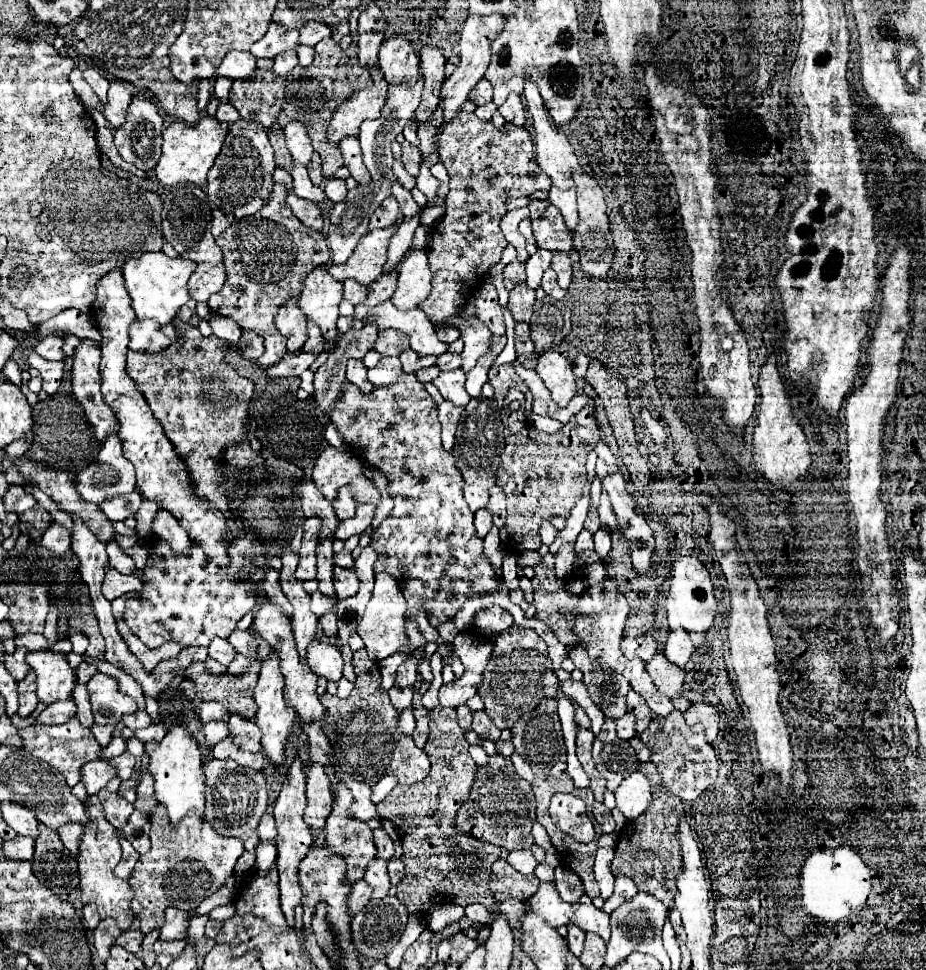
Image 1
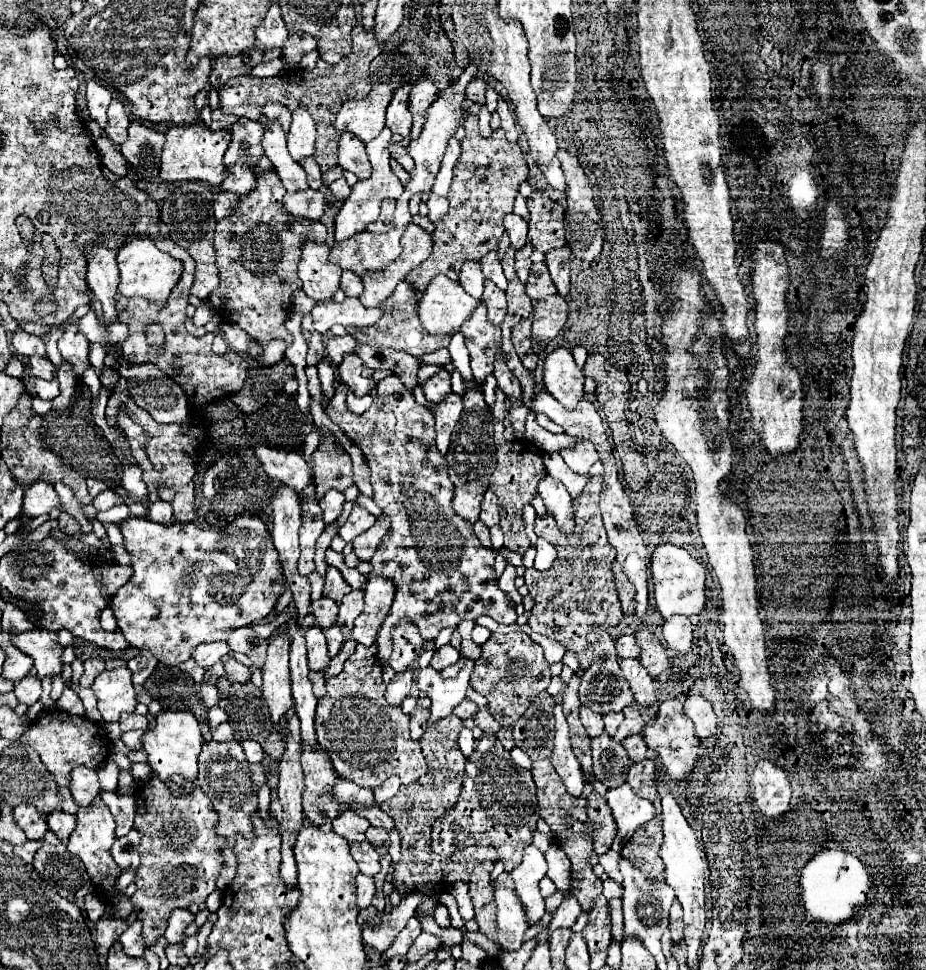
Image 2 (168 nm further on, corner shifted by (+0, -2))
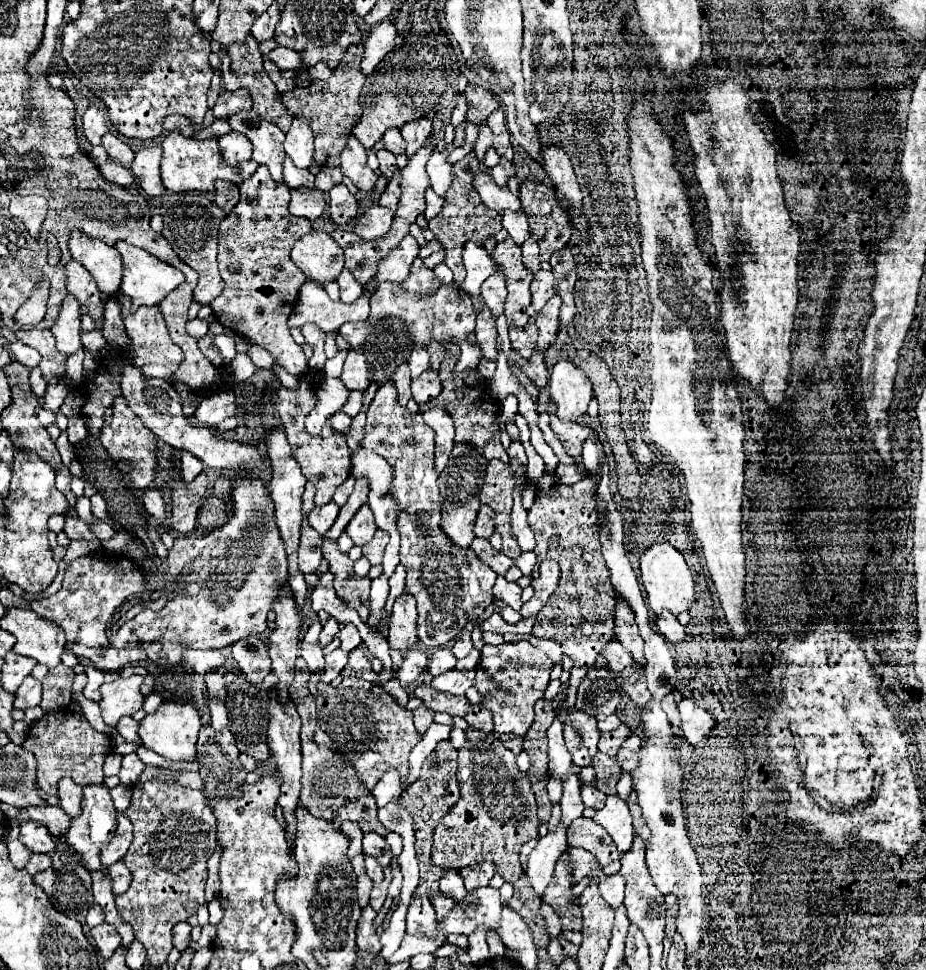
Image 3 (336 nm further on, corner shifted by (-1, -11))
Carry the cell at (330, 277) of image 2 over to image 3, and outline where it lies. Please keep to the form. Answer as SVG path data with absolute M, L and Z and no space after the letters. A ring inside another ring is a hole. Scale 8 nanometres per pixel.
M317 229L295 243L291 259L309 279L319 281L321 285L337 279L343 269L343 249L329 233Z

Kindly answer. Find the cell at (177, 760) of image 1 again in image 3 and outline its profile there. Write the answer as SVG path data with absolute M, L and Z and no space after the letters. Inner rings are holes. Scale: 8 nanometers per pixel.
M163 701L155 713L149 713L145 715L145 719L139 721L139 737L147 749L153 749L169 761L195 761L195 743L199 727L201 717L195 705Z

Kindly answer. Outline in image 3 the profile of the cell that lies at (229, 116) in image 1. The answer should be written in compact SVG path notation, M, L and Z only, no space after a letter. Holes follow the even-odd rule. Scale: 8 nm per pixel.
M215 119L213 121L213 125L211 127L203 127L203 129L199 129L197 133L195 133L195 137L197 139L207 139L207 137L221 137L221 135L225 135L225 133L229 133L231 131L231 127L229 127L229 123L225 121L225 119Z

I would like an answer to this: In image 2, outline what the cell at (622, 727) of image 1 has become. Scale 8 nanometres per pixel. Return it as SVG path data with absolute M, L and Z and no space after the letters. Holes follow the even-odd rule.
M618 712L618 714L606 714L606 716L604 716L606 732L612 736L612 734L618 730L618 726L620 726L622 720L624 720L624 714L622 714L622 712Z

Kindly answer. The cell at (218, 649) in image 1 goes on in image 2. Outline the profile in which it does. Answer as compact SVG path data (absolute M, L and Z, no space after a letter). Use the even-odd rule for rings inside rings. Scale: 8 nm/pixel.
M210 642L210 644L200 644L194 652L194 660L202 668L210 668L212 664L220 662L230 654L230 646L226 642Z

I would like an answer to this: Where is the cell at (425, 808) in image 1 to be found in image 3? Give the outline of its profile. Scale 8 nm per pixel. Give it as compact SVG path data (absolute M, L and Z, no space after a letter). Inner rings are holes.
M445 739L441 741L435 751L425 759L421 777L405 791L401 805L411 813L415 821L415 851L419 859L419 869L421 869L421 881L439 881L443 875L441 867L433 867L429 861L431 853L431 843L433 843L433 831L439 825L439 821L451 811L451 807L459 799L459 783L457 783L457 749L453 749L451 741Z

